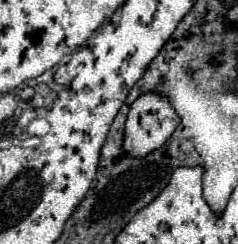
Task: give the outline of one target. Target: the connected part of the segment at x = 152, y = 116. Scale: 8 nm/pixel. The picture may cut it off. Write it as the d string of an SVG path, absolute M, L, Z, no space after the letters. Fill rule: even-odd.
M149 91L139 95L127 115L125 121L125 135L123 135L123 151L135 159L143 159L147 157L151 151L159 149L177 129L177 125L181 123L181 117L177 115L177 111L171 107L171 101L157 93L157 91Z

